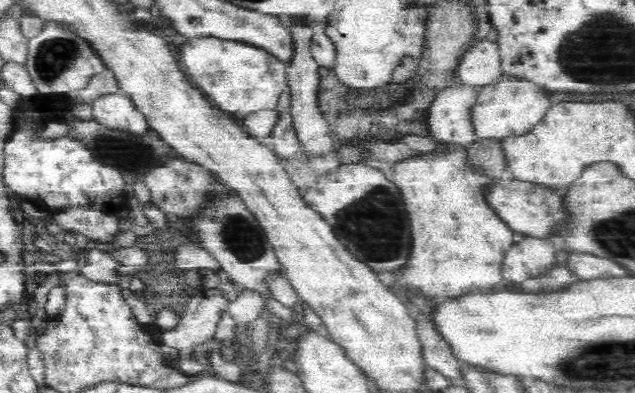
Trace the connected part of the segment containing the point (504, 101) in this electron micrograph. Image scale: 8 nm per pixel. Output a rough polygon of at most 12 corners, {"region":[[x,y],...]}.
{"region":[[503,73],[480,88],[477,139],[528,132],[551,105],[547,86]]}

